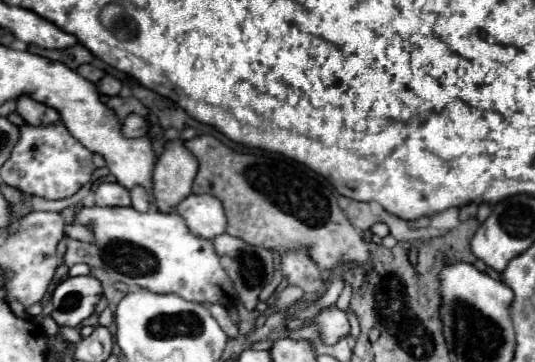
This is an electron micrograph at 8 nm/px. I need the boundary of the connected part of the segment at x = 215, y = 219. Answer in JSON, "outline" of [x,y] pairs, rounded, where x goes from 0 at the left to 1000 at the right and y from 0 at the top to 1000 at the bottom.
{"outline":[[[350,539],[323,572],[327,588],[346,599],[353,633],[383,660],[402,660],[424,644],[424,594],[417,561],[398,539]]]}

